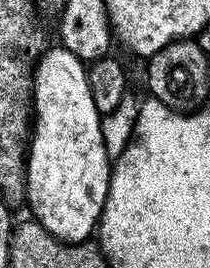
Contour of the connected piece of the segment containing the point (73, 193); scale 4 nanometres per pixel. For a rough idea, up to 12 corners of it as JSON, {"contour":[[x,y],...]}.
{"contour":[[52,45],[33,66],[30,217],[96,233],[112,159],[87,66]]}

